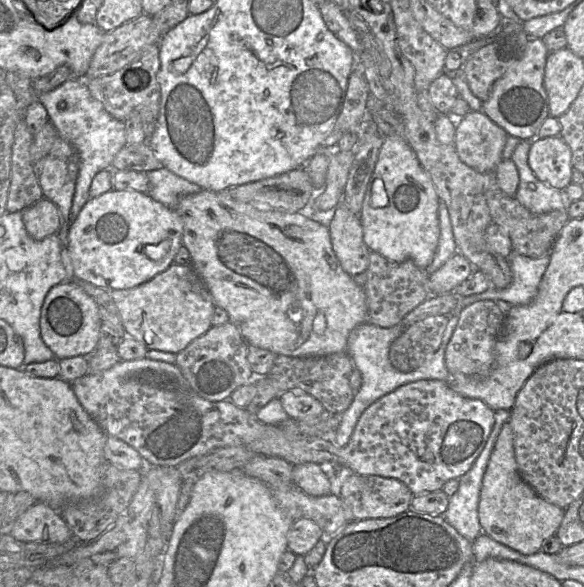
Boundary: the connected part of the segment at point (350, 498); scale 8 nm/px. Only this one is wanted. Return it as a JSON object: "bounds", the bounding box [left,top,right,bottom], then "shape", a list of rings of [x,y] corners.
{"bounds":[339,473,413,520],"shape":[[[352,473],[343,483],[339,498],[351,510],[355,520],[380,519],[394,517],[411,508],[413,493],[394,478]]]}

